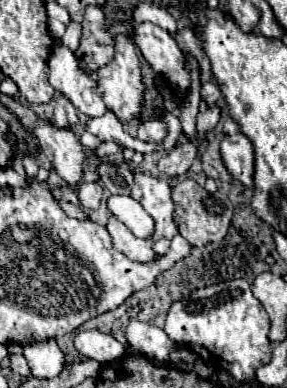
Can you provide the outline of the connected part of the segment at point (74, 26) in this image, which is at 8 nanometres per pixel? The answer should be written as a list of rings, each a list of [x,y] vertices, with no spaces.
[[[71,22],[71,24],[67,26],[65,36],[63,36],[63,44],[65,44],[71,52],[75,52],[75,50],[79,48],[79,40],[81,40],[81,24],[79,24],[79,22]]]

